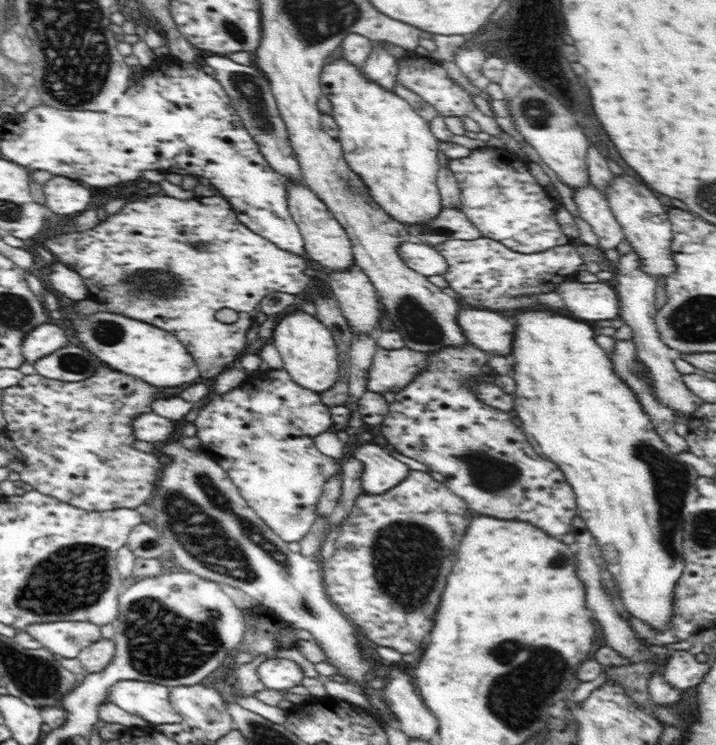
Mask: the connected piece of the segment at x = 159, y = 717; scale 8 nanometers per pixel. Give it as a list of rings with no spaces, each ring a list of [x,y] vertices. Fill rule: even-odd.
[[[121,680],[114,684],[108,691],[107,703],[112,703],[136,716],[141,716],[144,720],[152,722],[153,726],[163,726],[165,724],[178,724],[182,722],[182,715],[175,712],[169,700],[169,687],[150,682],[140,682],[140,680]]]

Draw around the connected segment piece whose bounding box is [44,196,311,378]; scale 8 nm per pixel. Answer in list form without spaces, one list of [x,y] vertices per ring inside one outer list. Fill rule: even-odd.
[[[148,196],[148,198],[136,200],[136,202],[128,202],[118,214],[110,216],[106,222],[98,224],[92,230],[74,232],[57,236],[56,238],[52,238],[52,240],[44,240],[44,246],[54,256],[57,256],[60,262],[64,265],[72,265],[74,270],[82,276],[84,284],[88,286],[89,292],[92,295],[90,299],[97,302],[100,310],[110,310],[111,313],[118,313],[122,316],[134,318],[134,320],[154,324],[156,328],[171,332],[186,347],[186,350],[192,354],[194,362],[198,364],[199,376],[204,378],[214,378],[220,374],[223,366],[230,365],[239,355],[240,350],[244,349],[244,346],[246,346],[246,332],[250,330],[250,326],[256,320],[261,320],[262,313],[259,309],[260,302],[262,302],[264,297],[273,291],[300,296],[311,282],[311,277],[304,274],[304,269],[308,268],[308,264],[305,263],[304,258],[300,258],[287,250],[282,250],[267,238],[251,232],[238,221],[234,209],[232,209],[228,201],[222,200],[222,196],[210,196],[210,198],[204,198],[204,202],[198,202],[198,200],[178,200],[178,198],[170,198],[170,196]],[[222,308],[236,310],[239,314],[239,319],[231,324],[218,321],[216,319],[216,312],[222,310]]]

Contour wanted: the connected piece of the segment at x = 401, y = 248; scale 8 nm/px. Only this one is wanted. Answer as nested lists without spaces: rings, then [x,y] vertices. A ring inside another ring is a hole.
[[[408,240],[398,245],[397,253],[408,268],[419,272],[422,276],[443,275],[450,268],[436,247],[426,243],[418,244]]]

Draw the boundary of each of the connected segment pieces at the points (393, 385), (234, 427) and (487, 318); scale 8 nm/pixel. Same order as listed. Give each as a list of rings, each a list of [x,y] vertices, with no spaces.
[[[406,346],[398,350],[378,347],[369,370],[367,390],[378,394],[396,394],[404,390],[412,380],[416,380],[422,370],[428,368],[428,360],[425,352],[418,352]]]
[[[283,368],[268,369],[248,376],[240,388],[228,394],[210,394],[210,400],[198,412],[194,424],[202,449],[228,473],[248,506],[283,542],[302,540],[317,520],[316,506],[324,483],[341,470],[341,460],[320,453],[314,445],[314,438],[333,424],[329,407],[320,401],[320,394],[298,386]]]
[[[468,307],[458,310],[456,321],[458,321],[458,325],[460,325],[464,336],[480,350],[492,352],[496,356],[508,356],[508,354],[511,354],[514,322],[506,320],[502,313],[494,310]]]

